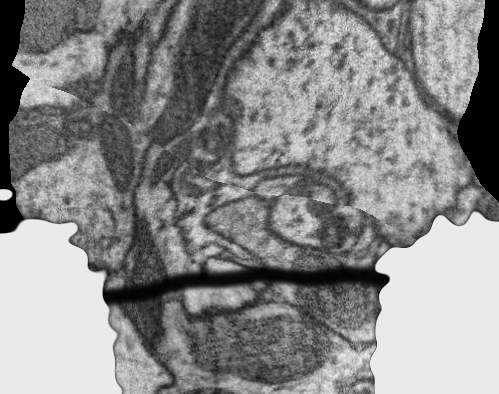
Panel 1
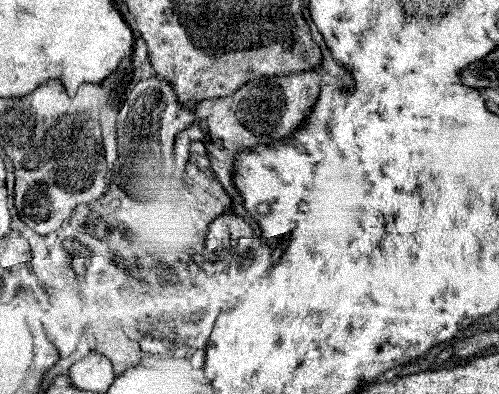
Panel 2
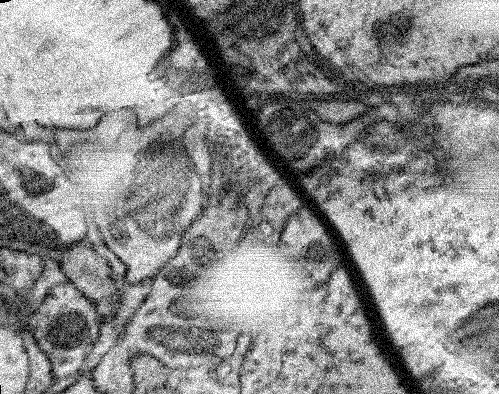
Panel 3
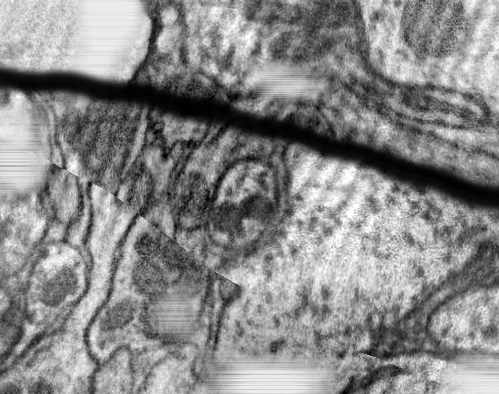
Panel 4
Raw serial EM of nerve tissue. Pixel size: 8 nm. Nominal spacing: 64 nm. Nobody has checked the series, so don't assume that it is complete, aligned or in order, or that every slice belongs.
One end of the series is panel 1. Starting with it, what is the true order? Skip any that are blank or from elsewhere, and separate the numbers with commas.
1, 4, 3, 2

